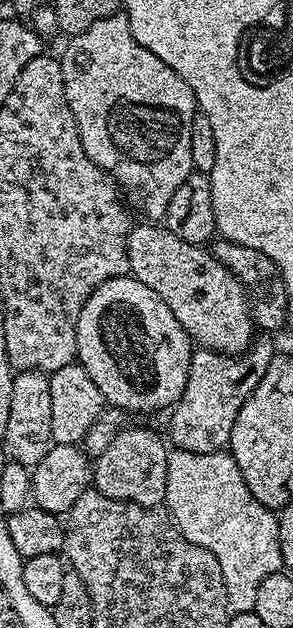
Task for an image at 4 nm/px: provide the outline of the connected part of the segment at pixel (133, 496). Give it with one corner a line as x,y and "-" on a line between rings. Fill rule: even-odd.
126,425
115,436
115,440
107,444
107,452
103,452
93,462
92,485
103,496
111,496
111,500
134,502
150,508
160,507
167,492
167,460
170,451
166,439
162,435
161,438
145,426

